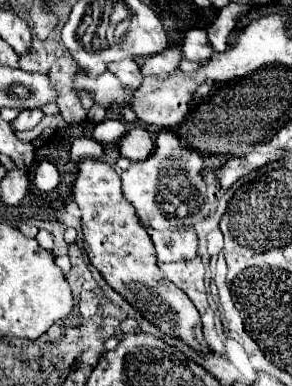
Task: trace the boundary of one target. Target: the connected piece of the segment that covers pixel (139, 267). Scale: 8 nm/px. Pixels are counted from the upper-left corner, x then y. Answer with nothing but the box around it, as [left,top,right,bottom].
[73,159,203,349]

